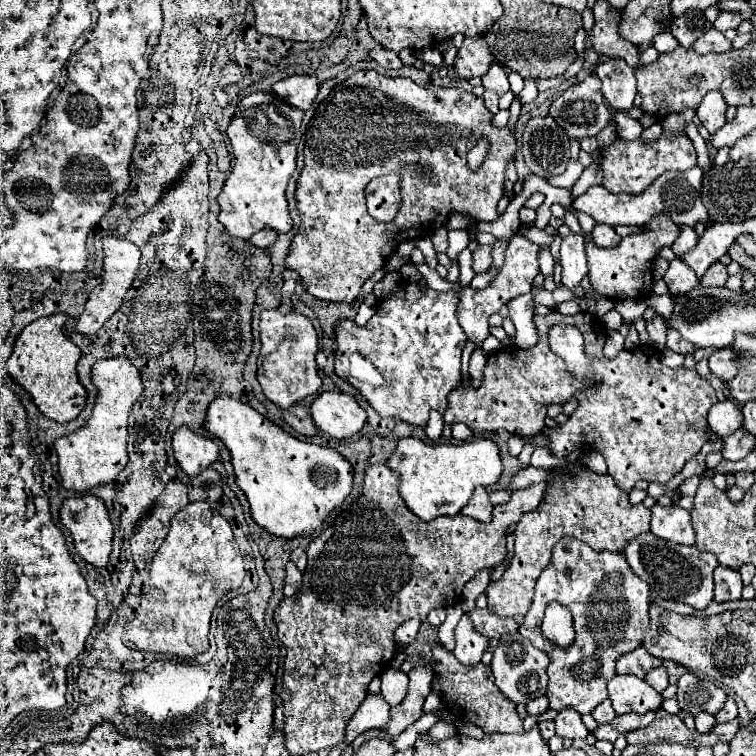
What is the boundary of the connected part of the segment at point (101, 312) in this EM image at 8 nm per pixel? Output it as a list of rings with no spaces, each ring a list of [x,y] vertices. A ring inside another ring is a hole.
[[[105,237],[103,239],[103,283],[97,285],[93,289],[93,293],[89,295],[87,303],[85,303],[85,313],[79,315],[77,319],[77,327],[75,331],[79,333],[95,333],[123,303],[123,297],[127,293],[127,289],[131,287],[133,277],[137,275],[137,267],[139,267],[139,259],[141,259],[141,251],[135,243],[127,241],[127,239],[119,239],[119,237]]]

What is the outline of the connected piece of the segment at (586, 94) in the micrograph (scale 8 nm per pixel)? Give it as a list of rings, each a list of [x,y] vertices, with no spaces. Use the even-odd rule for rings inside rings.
[[[589,75],[585,81],[569,87],[557,97],[549,107],[549,115],[571,139],[577,141],[597,135],[611,119],[603,103],[601,81],[595,75]]]

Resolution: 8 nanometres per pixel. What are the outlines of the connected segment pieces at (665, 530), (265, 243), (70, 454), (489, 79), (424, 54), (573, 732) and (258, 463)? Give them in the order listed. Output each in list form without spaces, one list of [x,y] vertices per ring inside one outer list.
[[[655,505],[651,509],[651,533],[671,541],[671,543],[681,543],[681,545],[693,545],[695,543],[695,533],[691,527],[691,517],[689,511],[677,507],[677,505],[663,506]]]
[[[261,229],[261,231],[255,233],[255,237],[251,237],[249,241],[251,241],[253,245],[257,245],[257,247],[267,249],[269,245],[273,245],[273,243],[277,241],[277,237],[279,237],[279,233],[275,233],[275,229]]]
[[[125,355],[97,361],[93,365],[93,383],[99,389],[99,395],[91,419],[75,433],[55,441],[55,451],[59,455],[61,485],[65,489],[81,493],[101,483],[113,481],[115,475],[125,469],[129,461],[127,455],[129,411],[143,393],[143,375]]]
[[[493,63],[491,69],[483,75],[483,85],[485,85],[485,89],[495,91],[499,97],[501,97],[503,93],[507,93],[507,91],[509,91],[509,81],[507,81],[505,69],[503,69],[501,65]]]
[[[426,47],[425,49],[415,50],[414,55],[424,63],[432,64],[434,67],[440,67],[444,63],[442,55],[436,48]]]
[[[561,709],[559,715],[555,717],[557,725],[557,735],[563,739],[577,739],[577,737],[587,737],[587,727],[581,721],[581,713],[575,713],[575,709]]]
[[[217,397],[207,409],[205,429],[219,437],[231,451],[237,485],[247,495],[253,521],[277,537],[293,539],[297,535],[311,535],[323,525],[329,513],[349,497],[353,489],[353,467],[343,455],[339,455],[331,447],[321,447],[291,437],[285,429],[271,423],[241,399]]]

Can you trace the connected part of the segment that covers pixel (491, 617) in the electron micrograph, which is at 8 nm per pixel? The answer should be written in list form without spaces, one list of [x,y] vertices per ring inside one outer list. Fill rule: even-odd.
[[[487,608],[471,609],[467,615],[469,615],[475,631],[481,633],[483,637],[487,637],[487,639],[501,637],[503,633],[513,633],[519,627],[517,619],[499,617],[499,615],[489,612]]]

